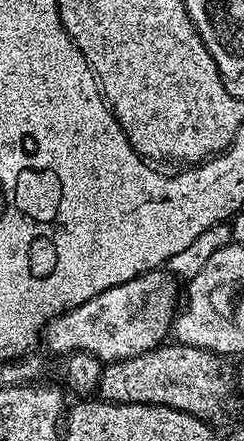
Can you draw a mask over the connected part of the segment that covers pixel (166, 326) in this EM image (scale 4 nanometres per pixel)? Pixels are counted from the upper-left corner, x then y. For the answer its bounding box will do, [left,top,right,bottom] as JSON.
[43,268,182,364]

